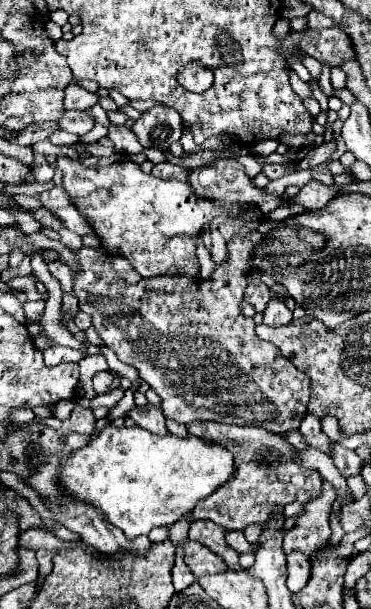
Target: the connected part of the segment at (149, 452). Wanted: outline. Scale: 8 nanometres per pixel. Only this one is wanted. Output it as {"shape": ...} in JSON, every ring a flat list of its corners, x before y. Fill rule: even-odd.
{"shape":[[107,425,97,437,91,439,87,447,73,451,61,463,59,485,69,497,101,507,107,521,119,527,127,535,127,539,135,539,139,535,149,535,149,531,155,527,173,525,175,521,183,519,195,509,201,499,207,499,215,489,225,485,233,477,233,473,235,465,231,453,217,443,205,441,203,437,195,437,191,433,187,433,185,437,177,437,171,433,153,435,139,425,131,429]]}

